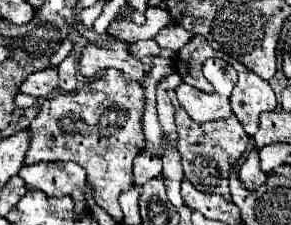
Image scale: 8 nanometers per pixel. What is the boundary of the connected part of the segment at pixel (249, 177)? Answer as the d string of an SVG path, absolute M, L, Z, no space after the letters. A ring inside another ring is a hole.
M251 150L247 154L247 158L245 158L245 162L241 164L241 168L239 168L239 180L249 190L257 190L267 180L267 174L263 174L261 168L259 168L259 152L257 150Z

